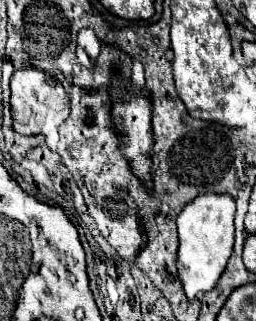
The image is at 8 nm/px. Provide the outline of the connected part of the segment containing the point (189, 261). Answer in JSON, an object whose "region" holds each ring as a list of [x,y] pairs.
{"region":[[[206,193],[190,201],[178,215],[178,279],[182,281],[184,295],[192,301],[202,293],[208,293],[230,259],[234,245],[234,211],[236,203],[230,195]]]}

